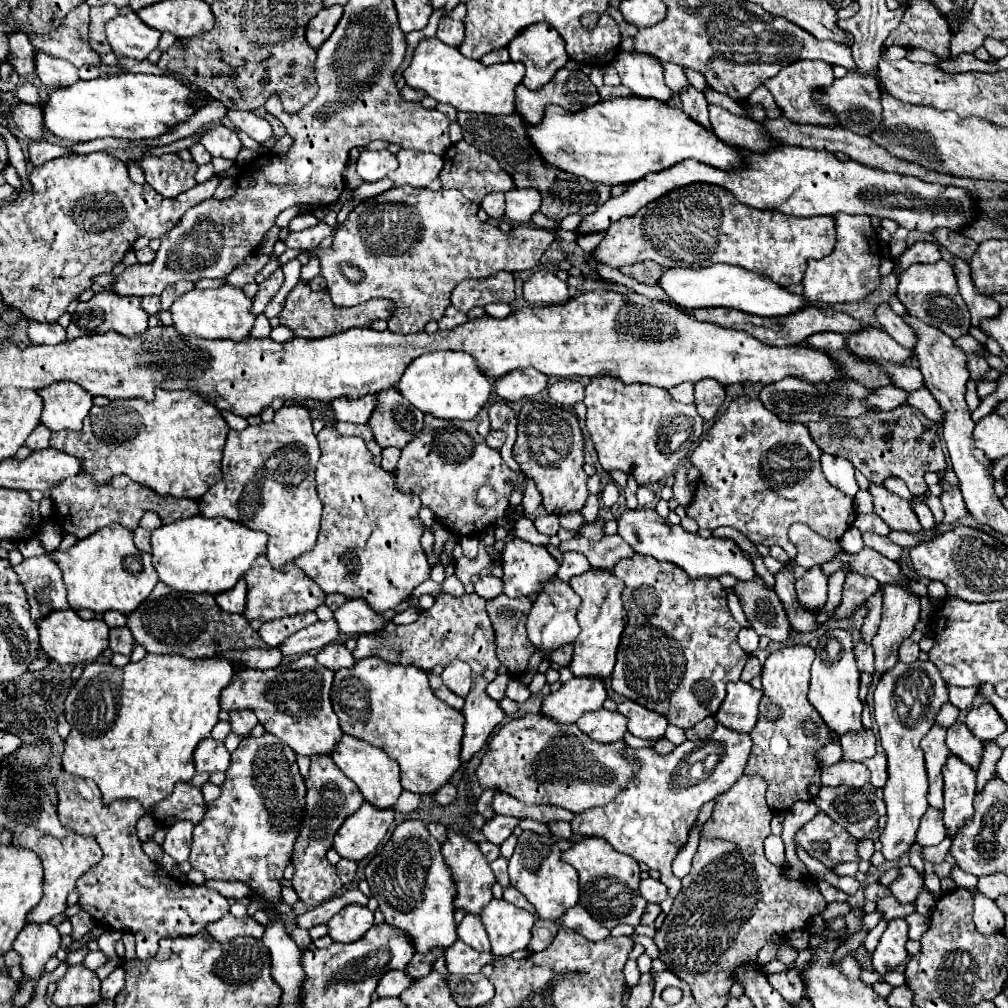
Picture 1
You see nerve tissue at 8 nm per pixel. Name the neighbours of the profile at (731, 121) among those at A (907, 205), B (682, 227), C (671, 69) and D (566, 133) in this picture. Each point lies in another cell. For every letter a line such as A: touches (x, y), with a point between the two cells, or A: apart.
A: touches (755, 150)
B: apart
C: apart
D: touches (721, 139)

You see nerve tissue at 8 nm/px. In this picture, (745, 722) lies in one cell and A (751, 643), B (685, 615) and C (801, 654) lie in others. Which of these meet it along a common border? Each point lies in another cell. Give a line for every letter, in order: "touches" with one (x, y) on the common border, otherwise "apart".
A: apart
B: touches (725, 695)
C: touches (758, 712)

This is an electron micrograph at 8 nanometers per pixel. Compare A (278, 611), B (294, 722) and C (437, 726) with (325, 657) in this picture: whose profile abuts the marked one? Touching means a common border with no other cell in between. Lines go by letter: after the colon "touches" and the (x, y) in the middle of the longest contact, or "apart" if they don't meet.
A: apart
B: touches (323, 665)
C: touches (346, 667)

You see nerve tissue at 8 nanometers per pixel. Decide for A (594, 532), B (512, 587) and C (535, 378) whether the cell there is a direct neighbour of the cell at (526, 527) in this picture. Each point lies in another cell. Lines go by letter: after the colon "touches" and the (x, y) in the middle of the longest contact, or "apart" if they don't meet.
A: apart
B: touches (529, 542)
C: apart

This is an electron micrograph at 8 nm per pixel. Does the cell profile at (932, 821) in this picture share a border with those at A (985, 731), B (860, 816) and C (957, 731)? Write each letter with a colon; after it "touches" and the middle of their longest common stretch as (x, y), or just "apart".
A: apart
B: apart
C: apart

